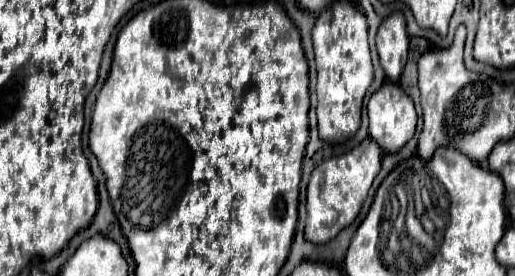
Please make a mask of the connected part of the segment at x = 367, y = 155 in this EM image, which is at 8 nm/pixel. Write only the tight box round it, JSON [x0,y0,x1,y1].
[305,137,383,243]

